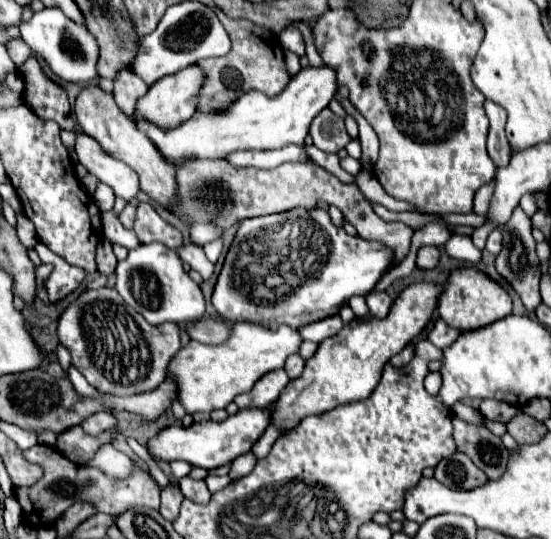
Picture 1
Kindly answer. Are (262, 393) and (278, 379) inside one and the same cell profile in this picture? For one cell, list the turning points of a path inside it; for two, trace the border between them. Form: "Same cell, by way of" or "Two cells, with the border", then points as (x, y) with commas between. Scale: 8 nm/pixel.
Same cell, by way of (267, 394)

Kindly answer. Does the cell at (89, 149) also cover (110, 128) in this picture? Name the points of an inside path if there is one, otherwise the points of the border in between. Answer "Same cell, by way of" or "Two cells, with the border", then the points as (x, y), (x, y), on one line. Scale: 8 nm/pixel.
Two cells, with the border (81, 132), (87, 133), (92, 139), (95, 139), (102, 146), (102, 149), (112, 154), (112, 157), (129, 165), (138, 174), (141, 191)

